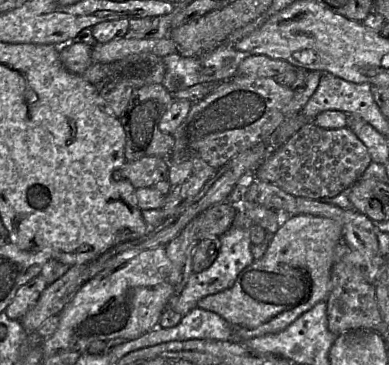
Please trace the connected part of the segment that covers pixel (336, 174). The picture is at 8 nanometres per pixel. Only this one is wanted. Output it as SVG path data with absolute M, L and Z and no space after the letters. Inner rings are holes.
M308 122L286 143L263 159L254 172L255 179L269 182L295 197L318 200L335 197L352 186L372 162L366 146L356 137L350 128L323 129L313 122Z

